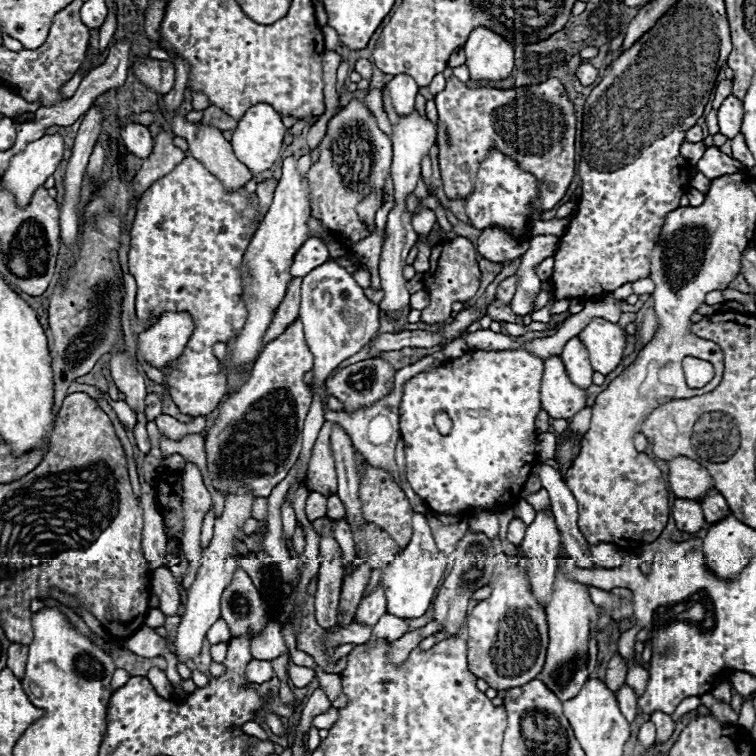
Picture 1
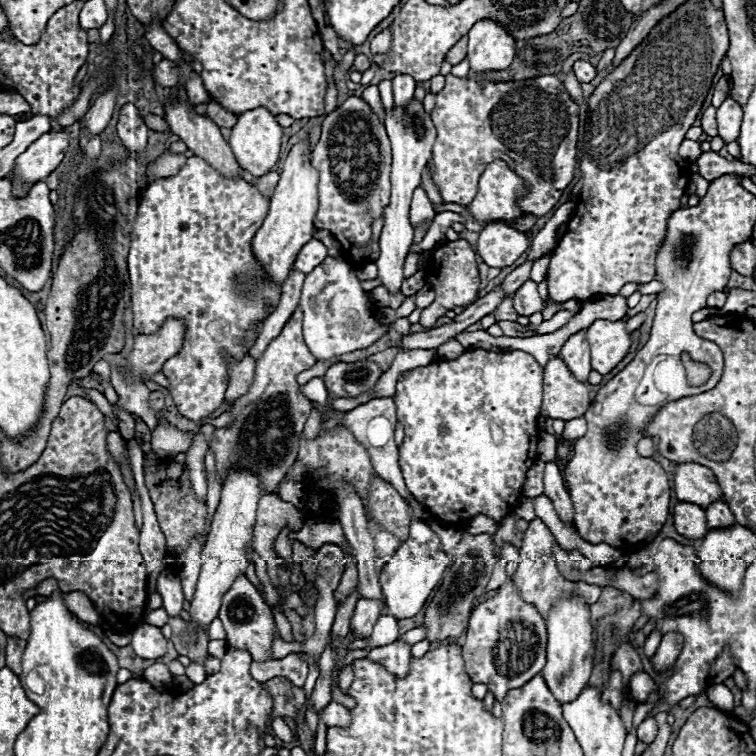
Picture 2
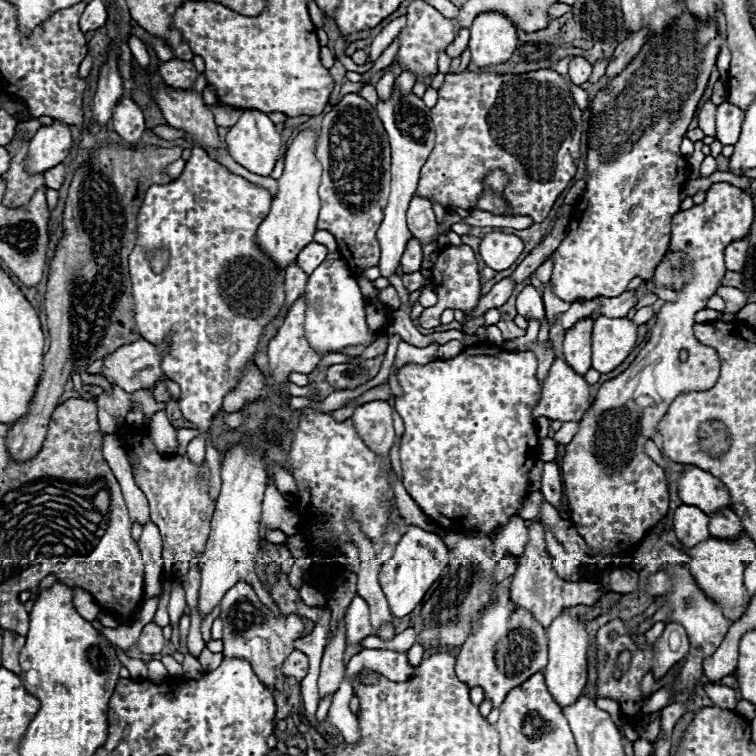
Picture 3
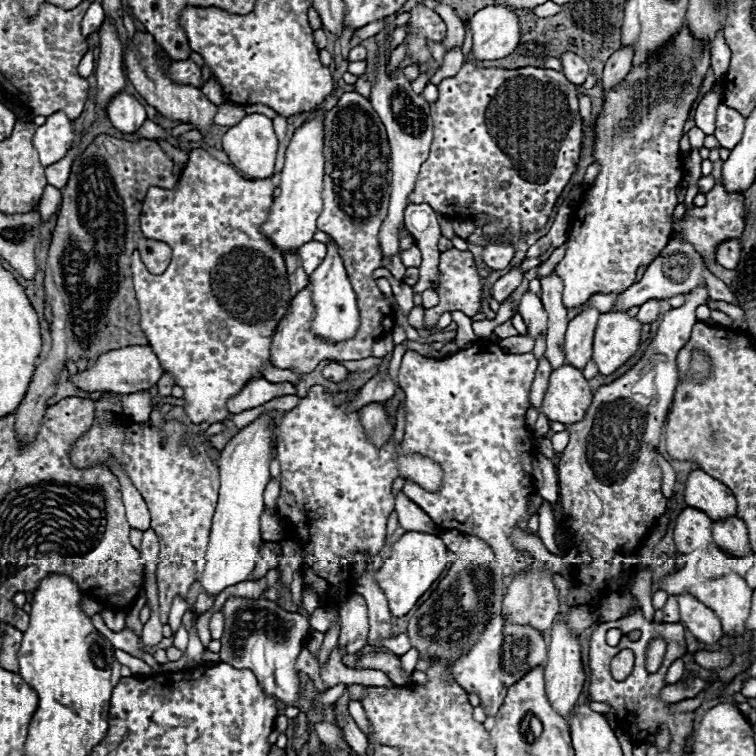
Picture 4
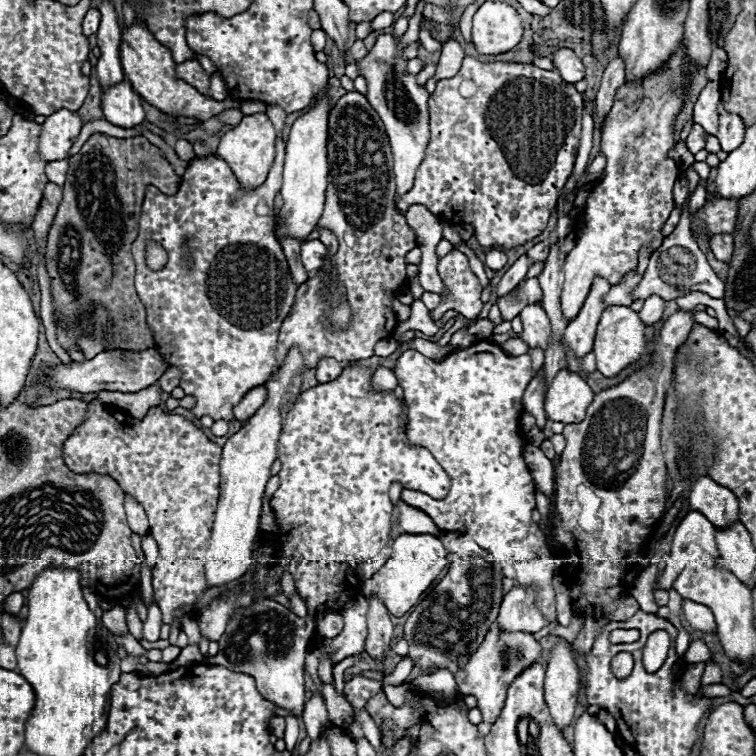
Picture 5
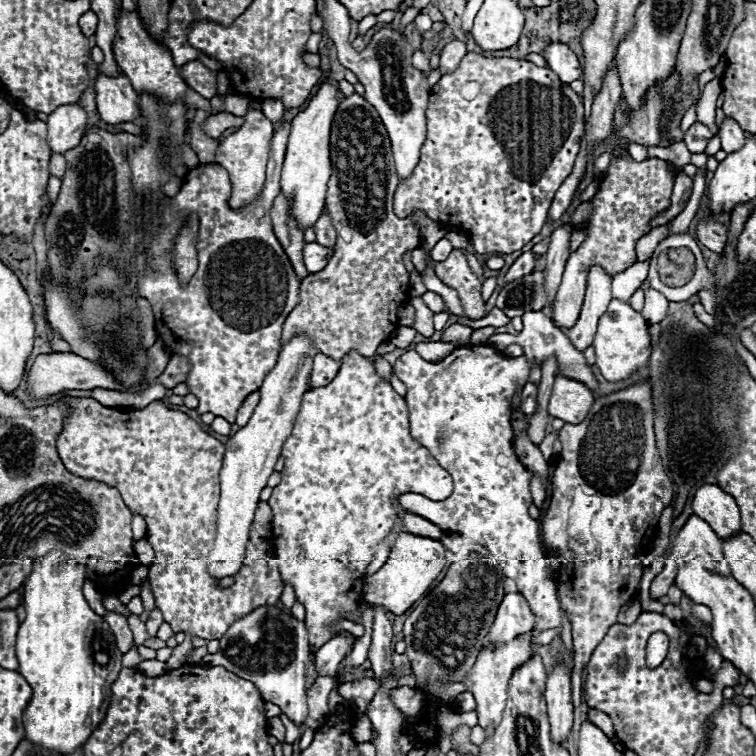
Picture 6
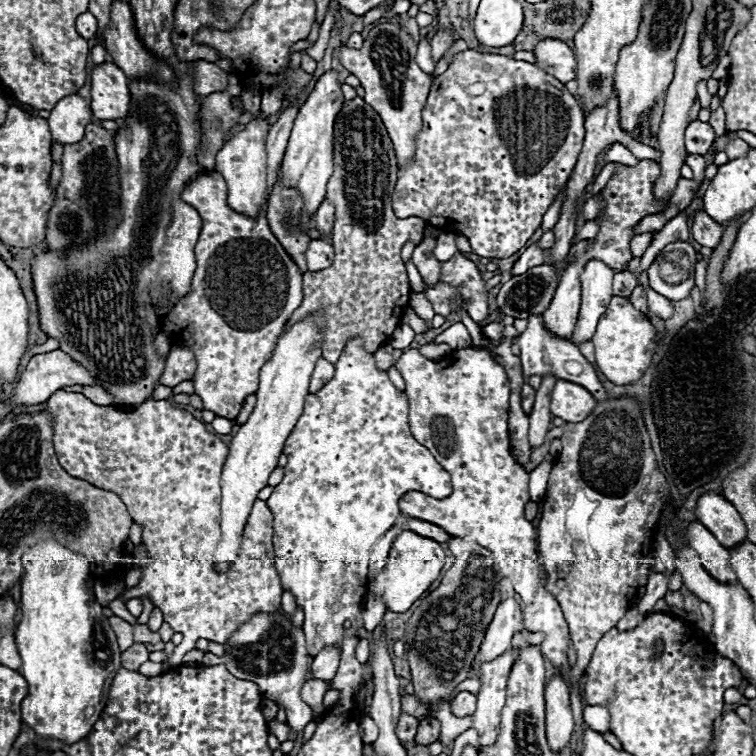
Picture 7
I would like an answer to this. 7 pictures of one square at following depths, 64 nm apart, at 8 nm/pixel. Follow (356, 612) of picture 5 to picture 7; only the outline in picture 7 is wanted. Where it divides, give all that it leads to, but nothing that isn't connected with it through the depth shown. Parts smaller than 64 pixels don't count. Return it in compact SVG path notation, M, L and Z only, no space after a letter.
M324 648L310 666L310 674L316 680L330 680L338 668L338 648Z

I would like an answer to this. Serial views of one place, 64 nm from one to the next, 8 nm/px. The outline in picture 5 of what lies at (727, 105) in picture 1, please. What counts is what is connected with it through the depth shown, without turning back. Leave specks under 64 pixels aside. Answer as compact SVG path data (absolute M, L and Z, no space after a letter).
M722 101L718 104L717 109L719 113L719 126L716 138L722 144L724 152L732 152L734 148L738 148L742 144L746 128L744 128L740 116L734 116L734 114L730 114L730 112L724 110Z

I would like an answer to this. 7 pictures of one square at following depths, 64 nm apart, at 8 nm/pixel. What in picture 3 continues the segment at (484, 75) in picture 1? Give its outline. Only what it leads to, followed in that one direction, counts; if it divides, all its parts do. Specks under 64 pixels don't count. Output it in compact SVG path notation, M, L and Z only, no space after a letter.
M482 12L470 26L470 52L476 66L510 60L518 46L518 32L512 20L500 12Z

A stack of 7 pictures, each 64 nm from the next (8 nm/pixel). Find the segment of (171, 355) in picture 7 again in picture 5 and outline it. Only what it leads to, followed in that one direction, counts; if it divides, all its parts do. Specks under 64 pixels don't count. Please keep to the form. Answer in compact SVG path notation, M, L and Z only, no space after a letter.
M170 366L158 380L158 386L164 390L164 392L172 392L178 384L180 384L180 374L182 370L176 368L176 366Z

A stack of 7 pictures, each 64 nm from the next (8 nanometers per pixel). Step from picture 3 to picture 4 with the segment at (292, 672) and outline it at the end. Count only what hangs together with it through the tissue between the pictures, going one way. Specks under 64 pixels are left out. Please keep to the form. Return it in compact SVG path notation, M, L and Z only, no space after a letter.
M302 650L300 652L300 656L298 656L298 660L296 660L296 670L298 672L302 672L302 674L306 674L306 676L310 676L312 680L314 680L314 686L318 688L318 692L326 692L328 688L322 684L322 680L320 680L320 670L318 670L318 662L316 662L316 658L308 652L308 650Z

